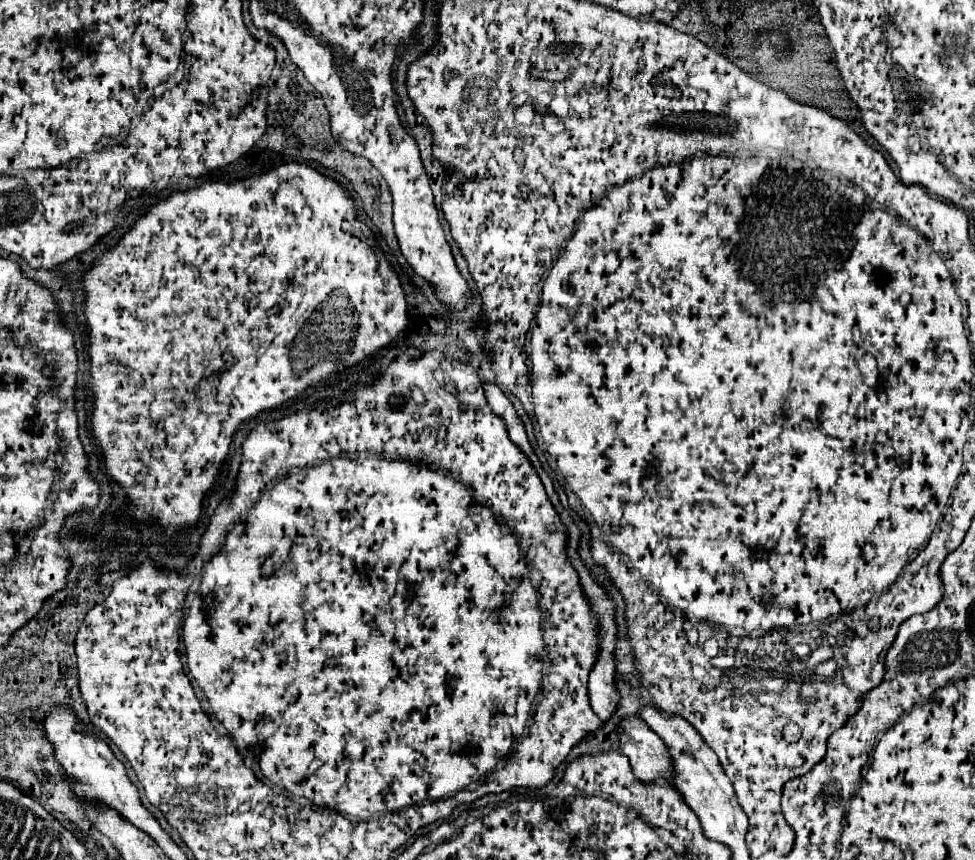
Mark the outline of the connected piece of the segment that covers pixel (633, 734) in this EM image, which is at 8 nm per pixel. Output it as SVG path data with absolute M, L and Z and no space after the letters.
M640 719L634 721L626 721L626 725L620 727L620 751L630 759L630 765L634 769L634 775L638 781L642 783L654 783L658 779L666 779L670 785L674 785L672 781L672 759L670 753L666 749L666 745L660 741L660 737Z

